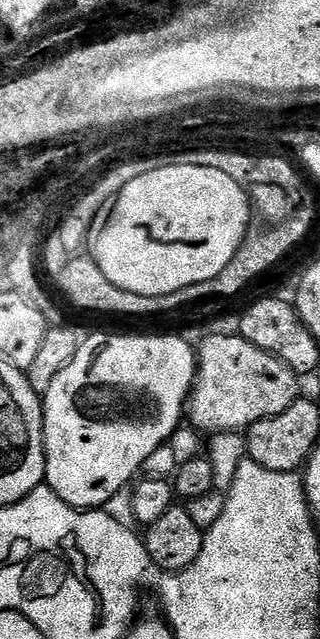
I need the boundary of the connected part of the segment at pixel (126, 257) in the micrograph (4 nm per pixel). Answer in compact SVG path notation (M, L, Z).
M165 164L159 170L151 170L135 178L135 182L127 182L127 186L123 186L123 190L111 205L111 211L108 213L109 221L106 222L105 229L102 230L101 237L97 240L97 252L95 248L97 265L99 270L103 270L103 274L107 274L107 282L115 282L115 286L123 290L131 290L131 294L162 296L163 294L175 294L175 290L183 290L187 286L202 284L223 274L223 270L227 270L227 262L231 262L231 258L235 258L235 254L241 249L245 237L251 231L249 208L251 209L251 200L245 189L239 186L239 182L235 182L235 178L227 178L223 170L215 170L207 166L167 166Z

